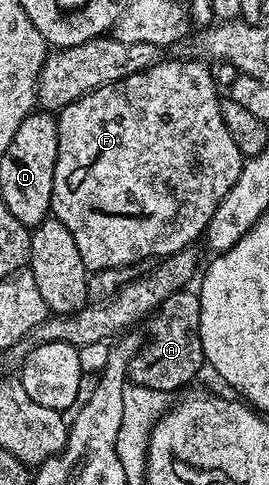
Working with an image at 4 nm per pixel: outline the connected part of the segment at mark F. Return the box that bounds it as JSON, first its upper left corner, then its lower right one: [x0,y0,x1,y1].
[51,58,243,272]

